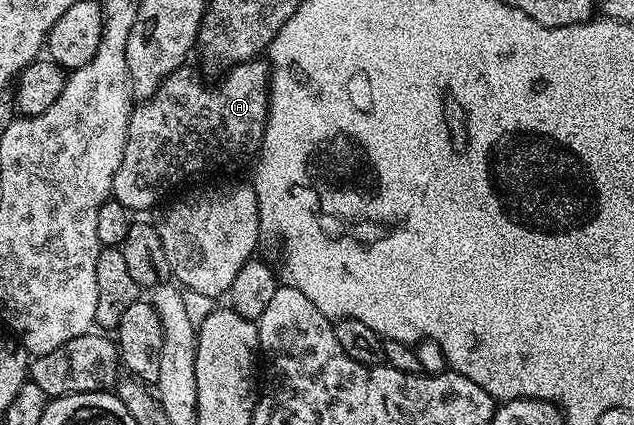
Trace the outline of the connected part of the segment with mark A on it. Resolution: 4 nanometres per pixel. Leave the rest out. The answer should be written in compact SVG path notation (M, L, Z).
M253 60L250 62L238 62L235 66L227 71L228 74L221 80L217 86L207 86L200 79L200 74L196 70L191 70L191 65L185 64L179 66L170 76L166 76L166 80L160 82L160 87L154 92L154 96L143 99L133 109L128 116L128 135L126 136L126 148L122 152L122 164L118 164L118 172L114 172L112 177L111 197L115 201L121 202L129 212L137 212L136 210L148 210L151 206L156 206L168 193L171 192L172 186L176 186L179 182L184 182L187 178L192 178L195 174L203 172L207 166L224 166L233 158L234 161L240 162L243 158L251 159L253 155L259 151L260 141L264 139L264 129L268 123L268 84L270 81L270 66L267 61Z

